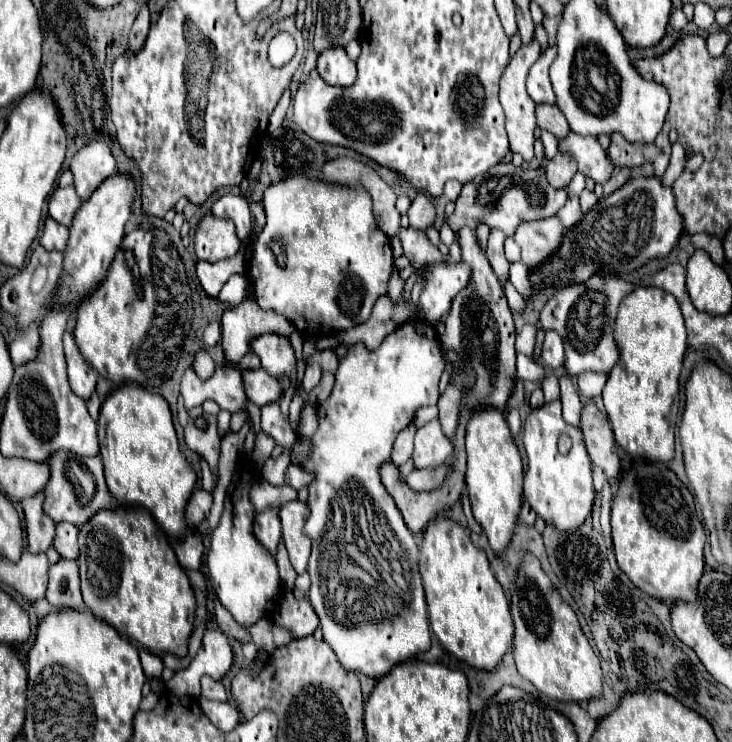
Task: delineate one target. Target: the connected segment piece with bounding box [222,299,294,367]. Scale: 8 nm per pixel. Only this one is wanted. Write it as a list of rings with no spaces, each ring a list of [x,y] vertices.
[[[244,301],[238,307],[230,307],[222,315],[222,349],[228,365],[238,365],[238,361],[250,351],[250,341],[264,333],[278,333],[290,337],[294,331],[276,311],[262,309],[256,301]]]

